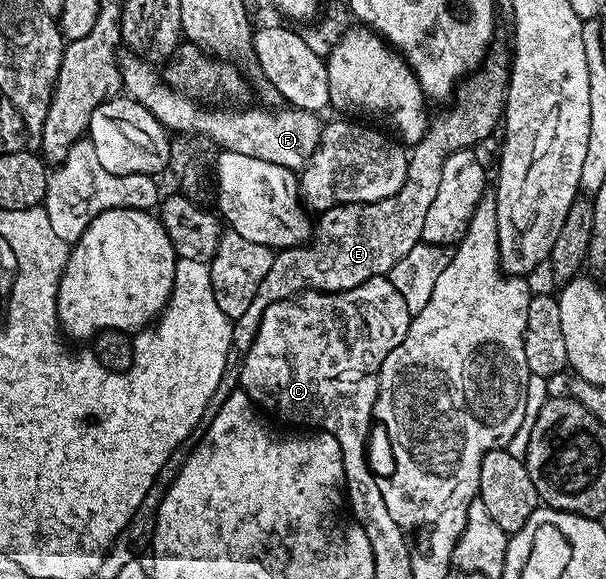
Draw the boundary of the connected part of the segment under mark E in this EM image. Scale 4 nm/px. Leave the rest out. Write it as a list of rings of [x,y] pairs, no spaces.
[[[495,46],[482,60],[481,68],[477,74],[453,96],[454,108],[444,112],[443,115],[436,116],[435,119],[433,116],[429,120],[425,135],[422,136],[420,142],[413,144],[412,150],[409,152],[407,180],[404,181],[404,185],[398,193],[386,200],[343,206],[340,211],[342,220],[339,223],[330,223],[331,216],[329,214],[319,214],[316,219],[316,234],[309,240],[308,245],[283,247],[275,254],[272,269],[268,269],[264,281],[260,281],[260,289],[256,289],[256,297],[252,297],[252,305],[248,305],[244,317],[233,320],[232,355],[235,360],[241,361],[248,353],[258,332],[264,309],[268,309],[268,305],[278,303],[281,299],[293,299],[294,296],[301,295],[305,290],[327,293],[347,291],[348,289],[356,289],[356,285],[364,285],[364,281],[372,281],[372,277],[389,276],[393,266],[402,257],[407,256],[413,246],[422,242],[424,217],[428,217],[428,209],[432,209],[432,201],[436,201],[436,193],[440,193],[440,177],[446,158],[457,151],[477,148],[477,143],[484,142],[497,127],[499,130],[500,124],[503,122],[506,109],[506,89],[510,83],[512,55],[507,48],[505,51],[504,48],[497,47]]]

